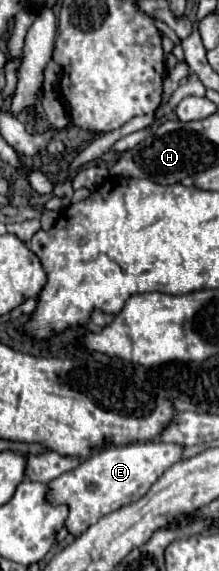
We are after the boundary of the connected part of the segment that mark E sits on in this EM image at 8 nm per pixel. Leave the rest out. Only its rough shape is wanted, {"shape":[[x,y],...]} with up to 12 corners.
{"shape":[[184,446],[104,448],[48,482],[80,536],[142,498]]}

